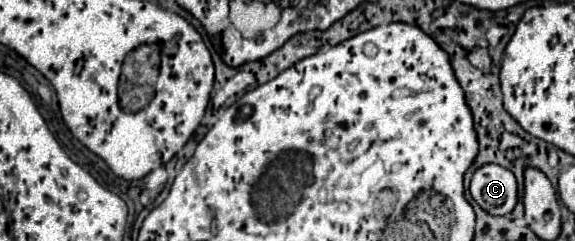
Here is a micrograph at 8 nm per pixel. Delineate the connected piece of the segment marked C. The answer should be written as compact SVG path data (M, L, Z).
M486 164L476 170L470 184L472 198L492 216L506 216L518 202L518 182L508 168Z

